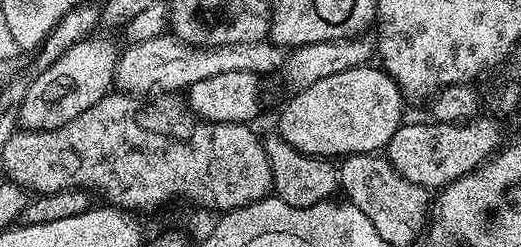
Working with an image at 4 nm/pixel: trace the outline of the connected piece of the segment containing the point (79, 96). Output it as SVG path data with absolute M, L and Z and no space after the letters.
M99 35L82 38L50 68L38 71L30 79L18 118L18 123L24 129L54 130L62 127L110 93L114 85L114 69L117 66L119 48L111 39Z

